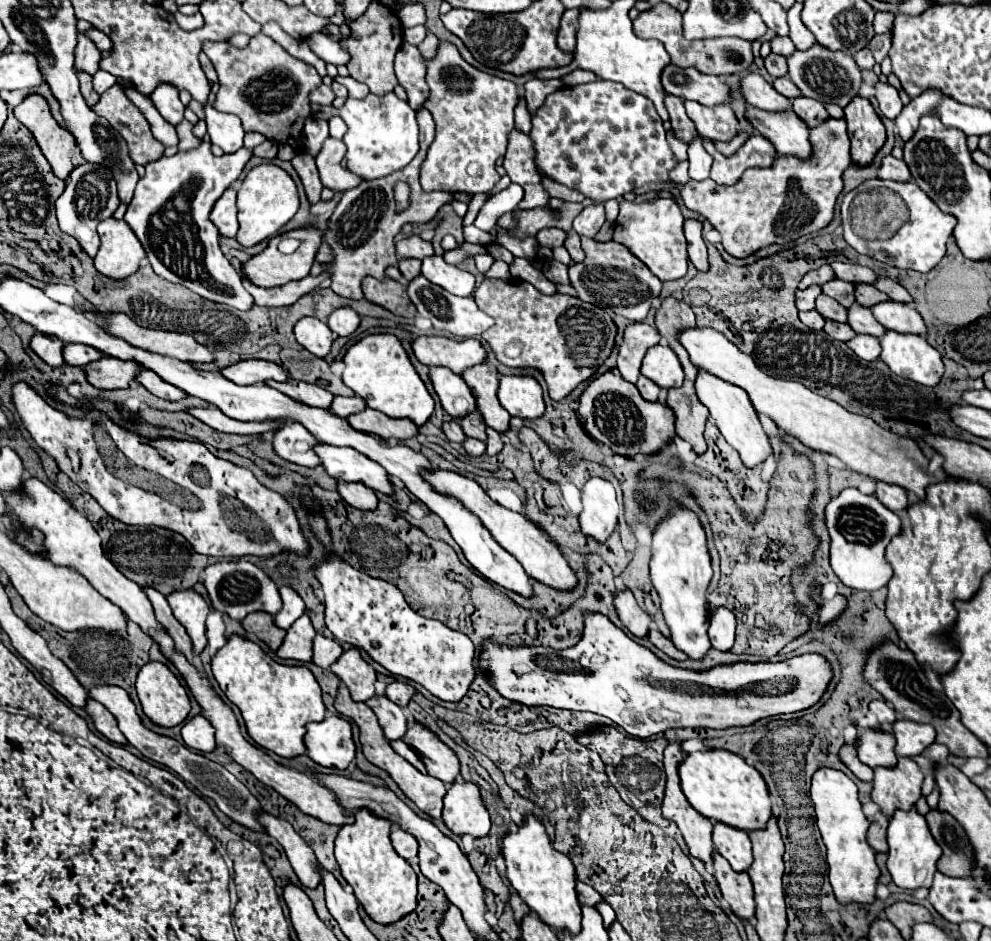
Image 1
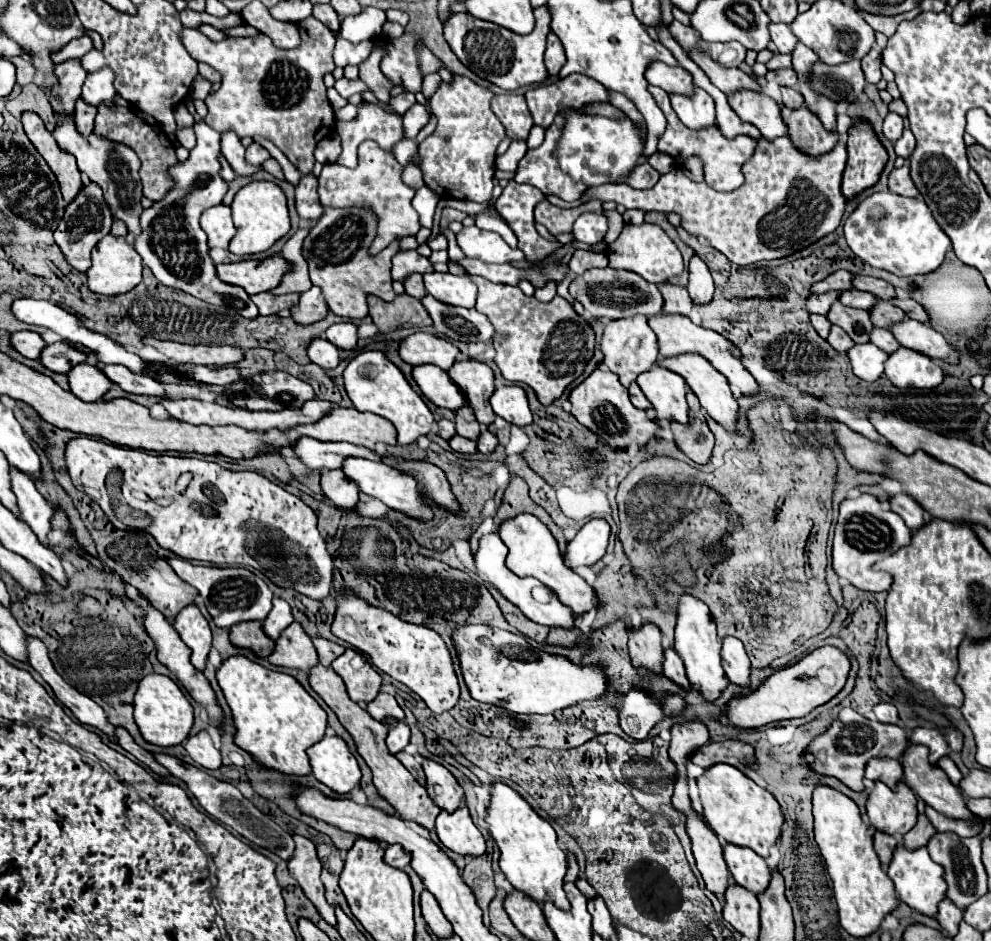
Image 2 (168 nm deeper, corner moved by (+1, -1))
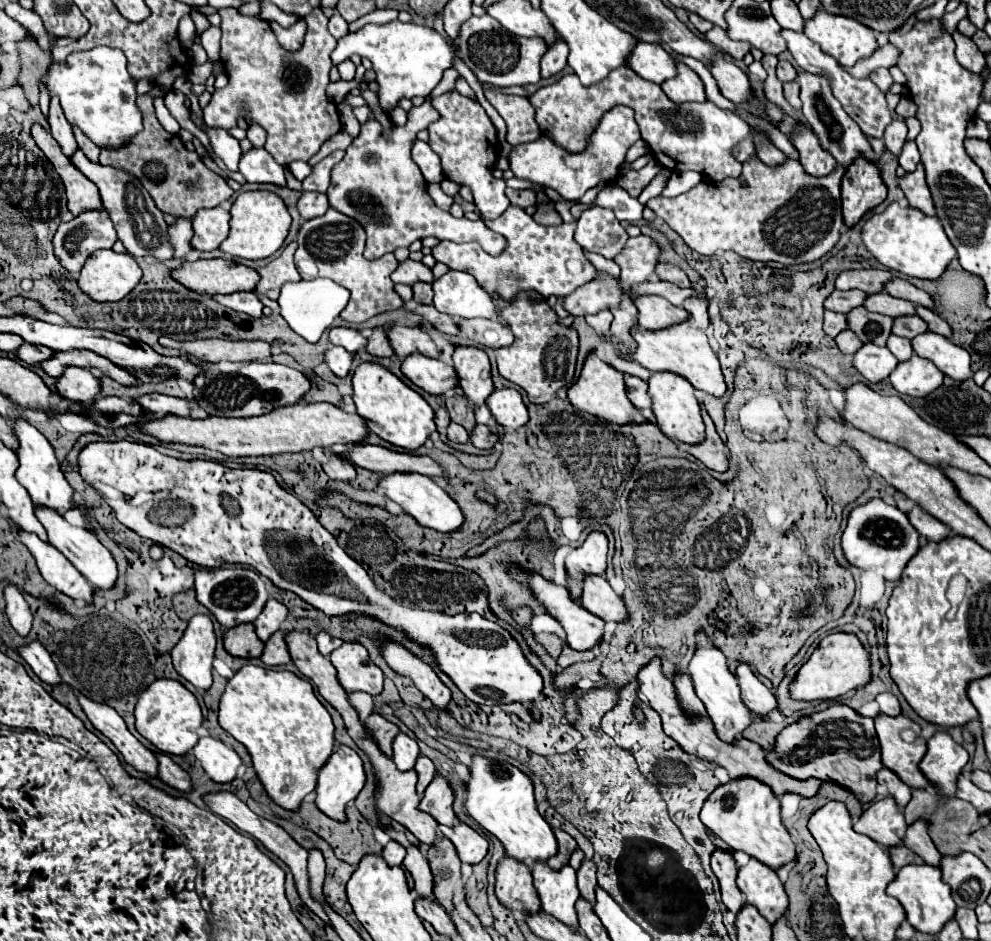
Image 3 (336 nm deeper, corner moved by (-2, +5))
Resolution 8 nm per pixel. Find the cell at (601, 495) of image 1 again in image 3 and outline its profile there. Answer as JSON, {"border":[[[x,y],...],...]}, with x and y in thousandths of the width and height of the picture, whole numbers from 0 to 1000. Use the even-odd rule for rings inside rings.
{"border":[[[595,565],[587,580],[579,582],[571,591],[573,604],[573,627],[579,638],[585,635],[587,629],[587,614],[593,610],[609,610],[612,606],[612,587],[614,587],[614,572],[609,565]]]}

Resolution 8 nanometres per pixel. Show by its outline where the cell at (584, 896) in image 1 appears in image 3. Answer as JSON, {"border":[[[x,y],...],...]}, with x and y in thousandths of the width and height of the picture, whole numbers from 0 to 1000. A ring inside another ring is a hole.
{"border":[[[559,880],[559,886],[561,886],[561,893],[563,893],[563,908],[553,914],[553,920],[557,920],[559,925],[565,925],[569,918],[575,916],[575,910],[581,903],[583,897],[575,886],[569,886],[565,880]]]}

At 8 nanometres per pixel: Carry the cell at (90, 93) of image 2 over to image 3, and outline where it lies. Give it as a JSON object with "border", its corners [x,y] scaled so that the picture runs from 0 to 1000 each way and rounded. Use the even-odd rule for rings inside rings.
{"border":[[[99,49],[89,55],[73,57],[63,68],[52,68],[48,79],[42,83],[42,87],[48,91],[50,102],[59,102],[61,111],[65,115],[65,121],[69,123],[69,130],[73,134],[83,136],[83,140],[97,151],[101,157],[119,157],[125,151],[129,151],[135,142],[143,138],[143,121],[137,115],[137,89],[131,83],[127,74],[127,60],[125,55],[109,49]]]}

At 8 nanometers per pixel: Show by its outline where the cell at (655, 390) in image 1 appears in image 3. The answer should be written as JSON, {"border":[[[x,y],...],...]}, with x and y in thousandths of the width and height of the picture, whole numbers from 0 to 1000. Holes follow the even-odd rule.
{"border":[[[632,397],[632,410],[634,410],[634,423],[642,434],[654,434],[658,429],[654,421],[654,408],[648,402]]]}

